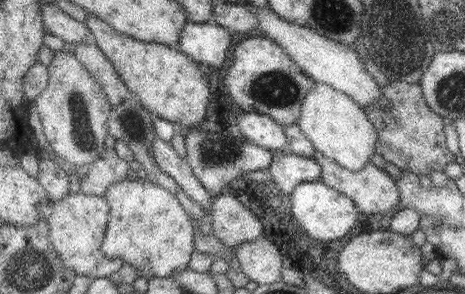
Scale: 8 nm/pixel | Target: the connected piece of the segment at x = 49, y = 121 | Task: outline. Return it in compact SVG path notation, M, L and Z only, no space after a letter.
M74 51L56 52L47 68L50 76L48 84L35 98L34 104L38 107L49 143L57 156L76 167L88 163L92 165L107 153L106 139L108 133L111 133L113 103L104 86L96 80Z

